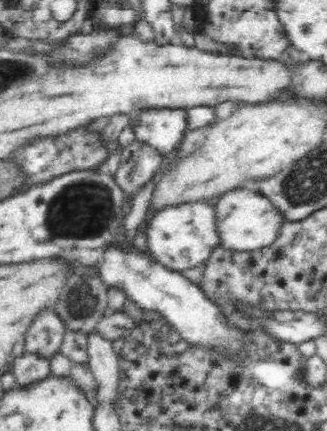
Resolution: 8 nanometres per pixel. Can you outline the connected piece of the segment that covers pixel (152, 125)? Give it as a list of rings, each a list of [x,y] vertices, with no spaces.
[[[149,108],[137,109],[129,113],[129,131],[133,132],[135,140],[146,143],[167,157],[179,144],[186,133],[185,109]]]

